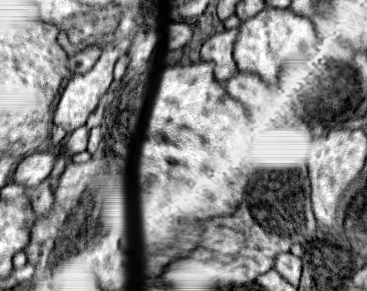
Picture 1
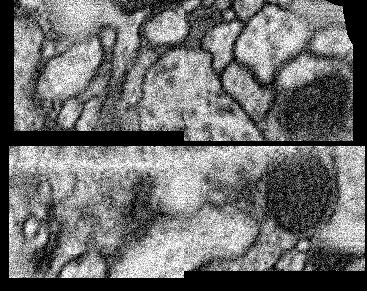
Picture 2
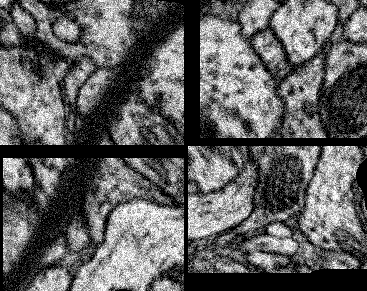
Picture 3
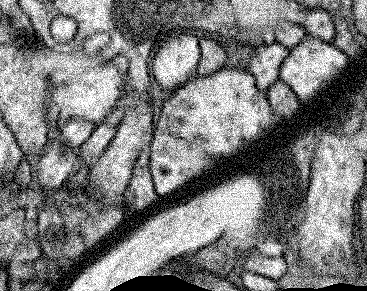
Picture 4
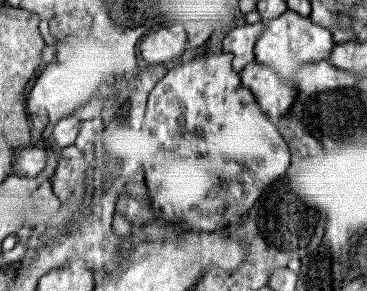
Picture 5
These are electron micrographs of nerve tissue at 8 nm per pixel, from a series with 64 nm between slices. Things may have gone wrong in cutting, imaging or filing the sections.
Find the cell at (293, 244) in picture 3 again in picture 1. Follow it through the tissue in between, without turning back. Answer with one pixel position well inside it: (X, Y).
(289, 265)

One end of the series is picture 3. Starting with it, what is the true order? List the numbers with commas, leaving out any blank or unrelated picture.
3, 4, 2, 5, 1

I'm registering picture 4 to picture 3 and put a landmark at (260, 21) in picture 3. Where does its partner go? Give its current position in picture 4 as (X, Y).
(272, 70)

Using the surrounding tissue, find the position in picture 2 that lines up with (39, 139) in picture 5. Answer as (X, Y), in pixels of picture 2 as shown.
(42, 126)

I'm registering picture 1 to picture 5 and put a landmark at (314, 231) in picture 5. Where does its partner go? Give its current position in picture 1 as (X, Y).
(306, 216)

